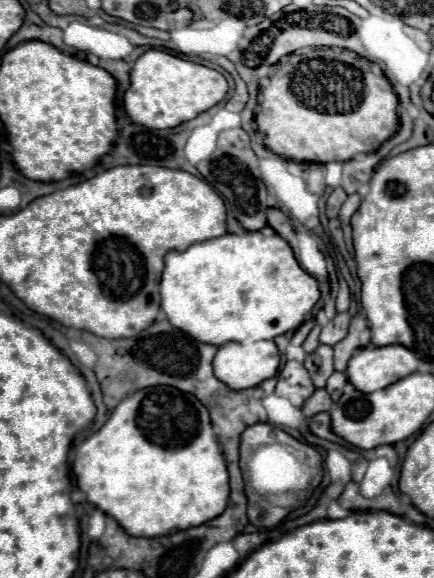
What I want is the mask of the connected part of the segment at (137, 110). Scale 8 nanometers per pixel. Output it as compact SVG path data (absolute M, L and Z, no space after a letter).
M152 48L136 60L130 72L130 88L124 92L124 108L132 122L152 130L162 130L196 118L218 104L226 92L228 82L220 72Z

